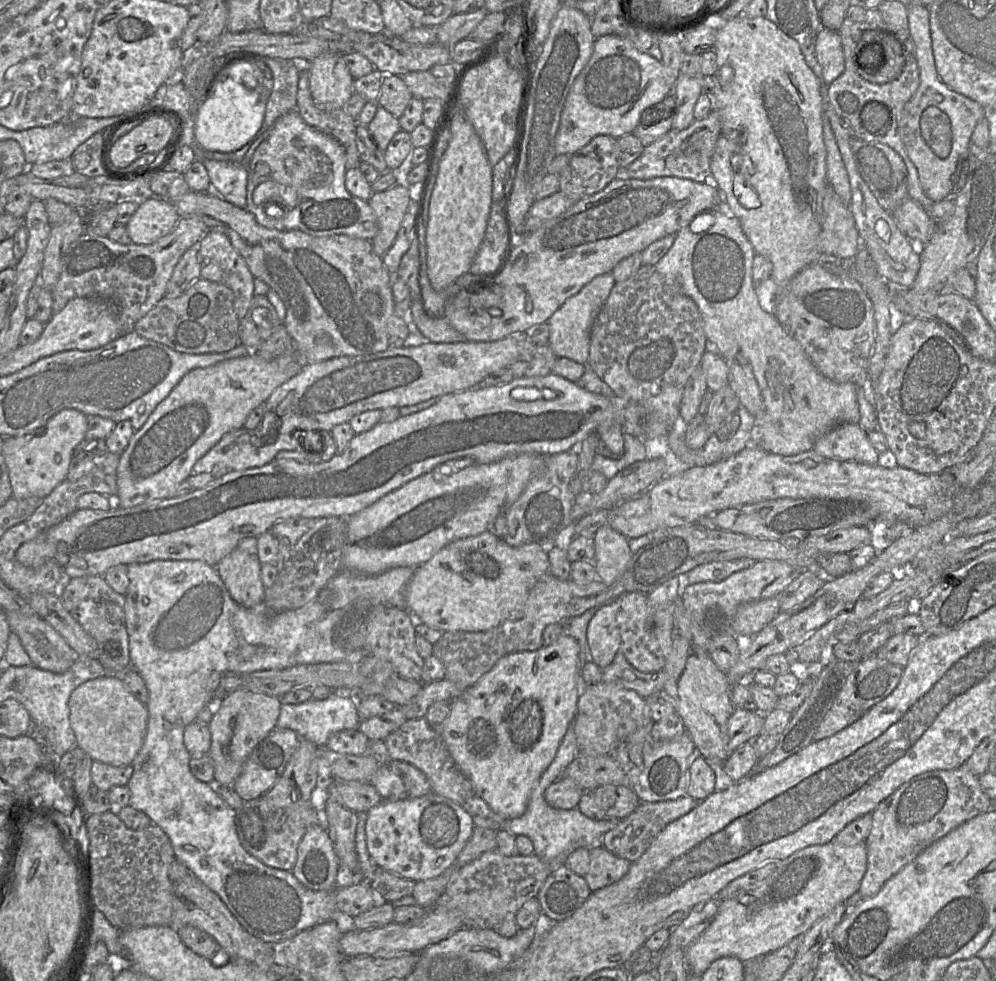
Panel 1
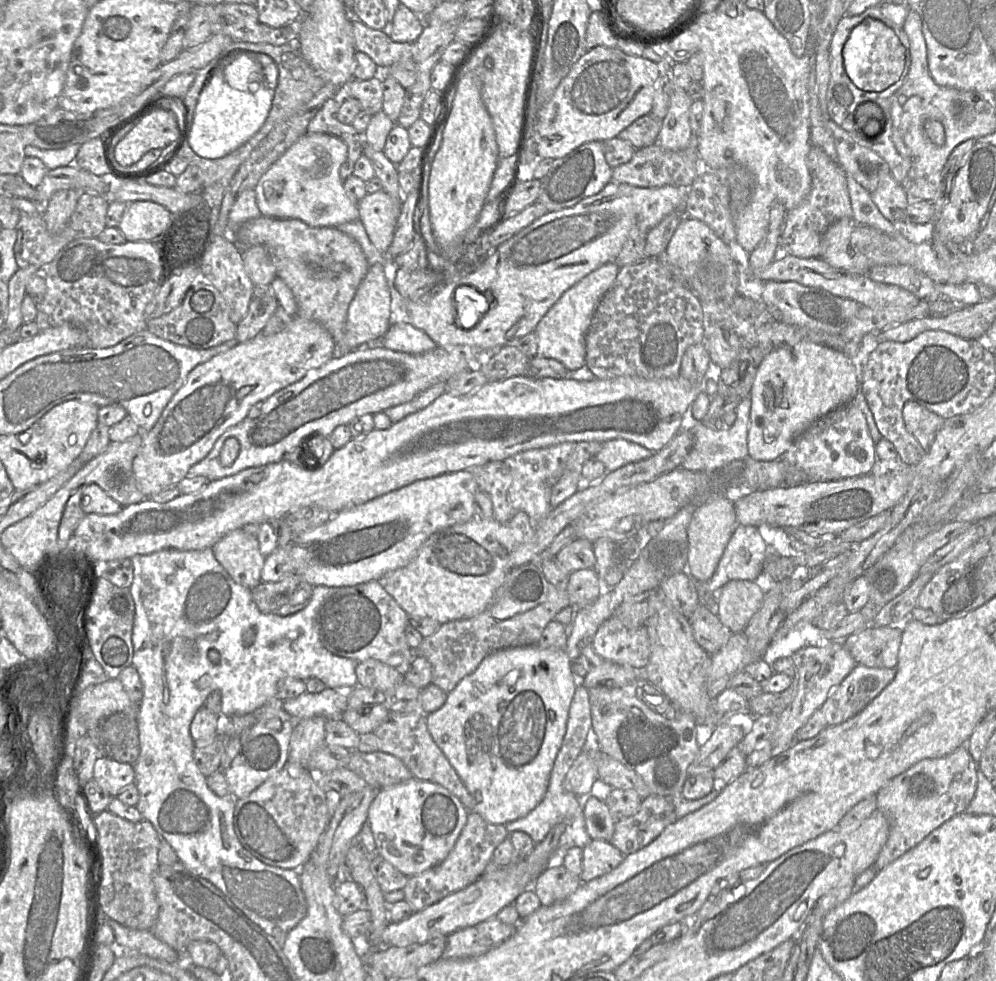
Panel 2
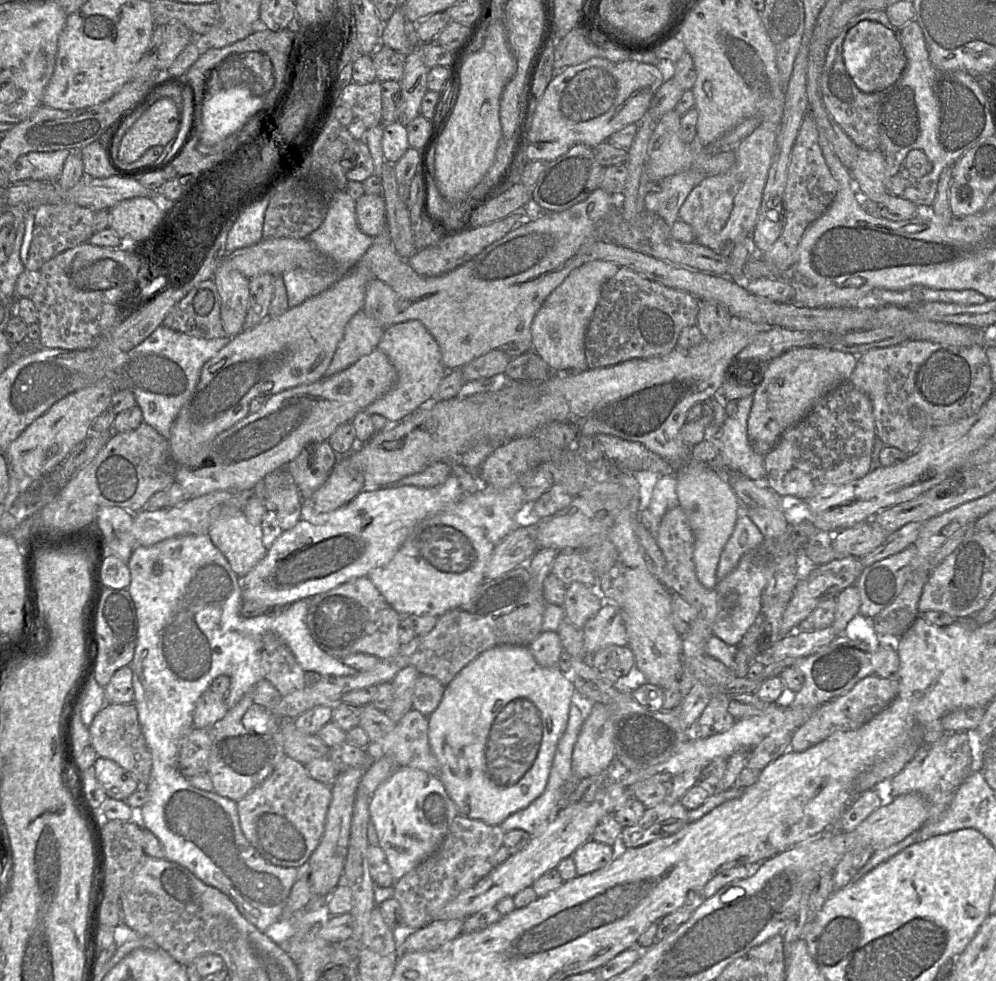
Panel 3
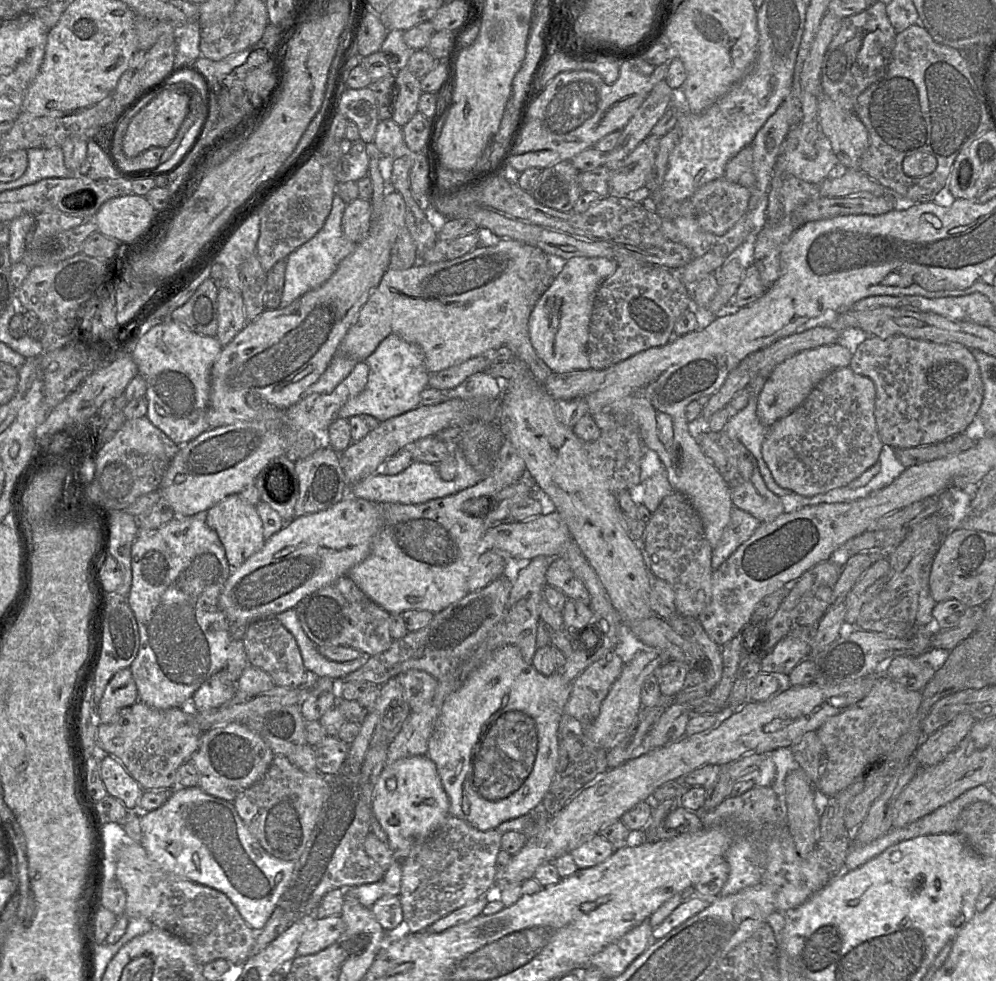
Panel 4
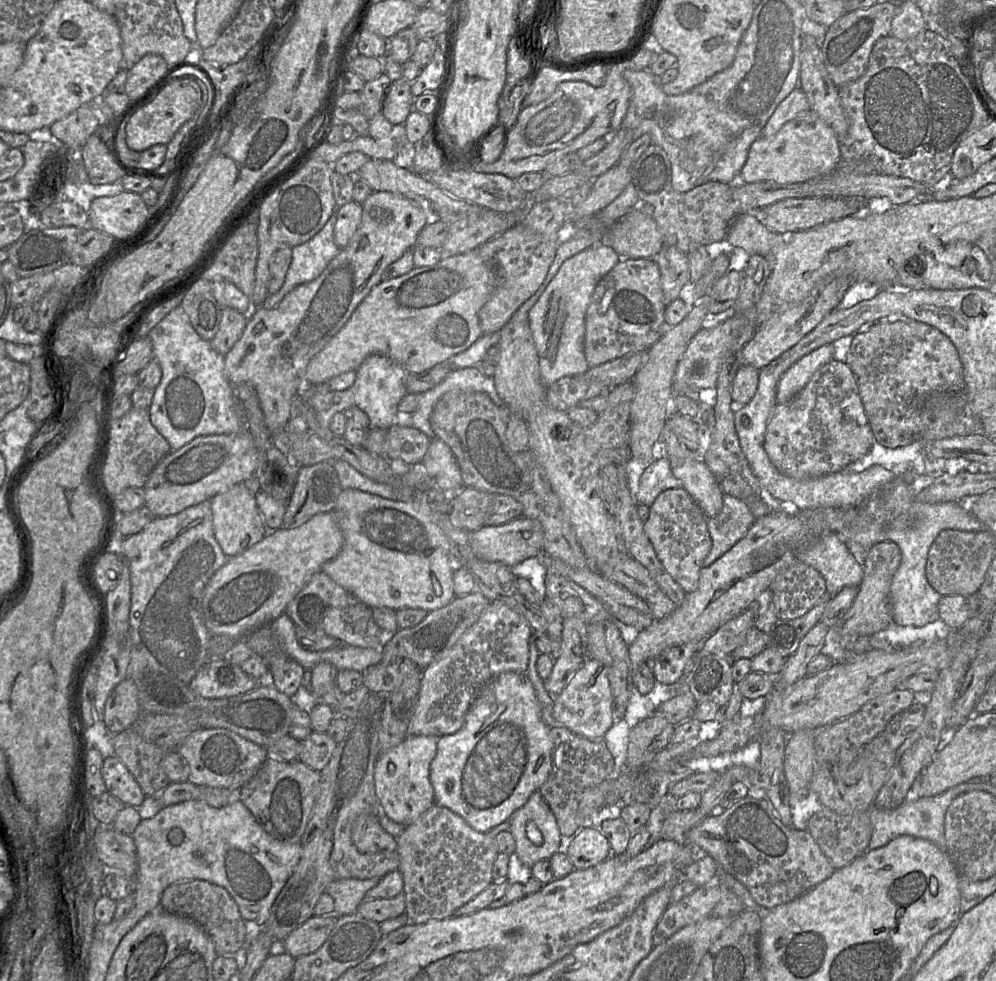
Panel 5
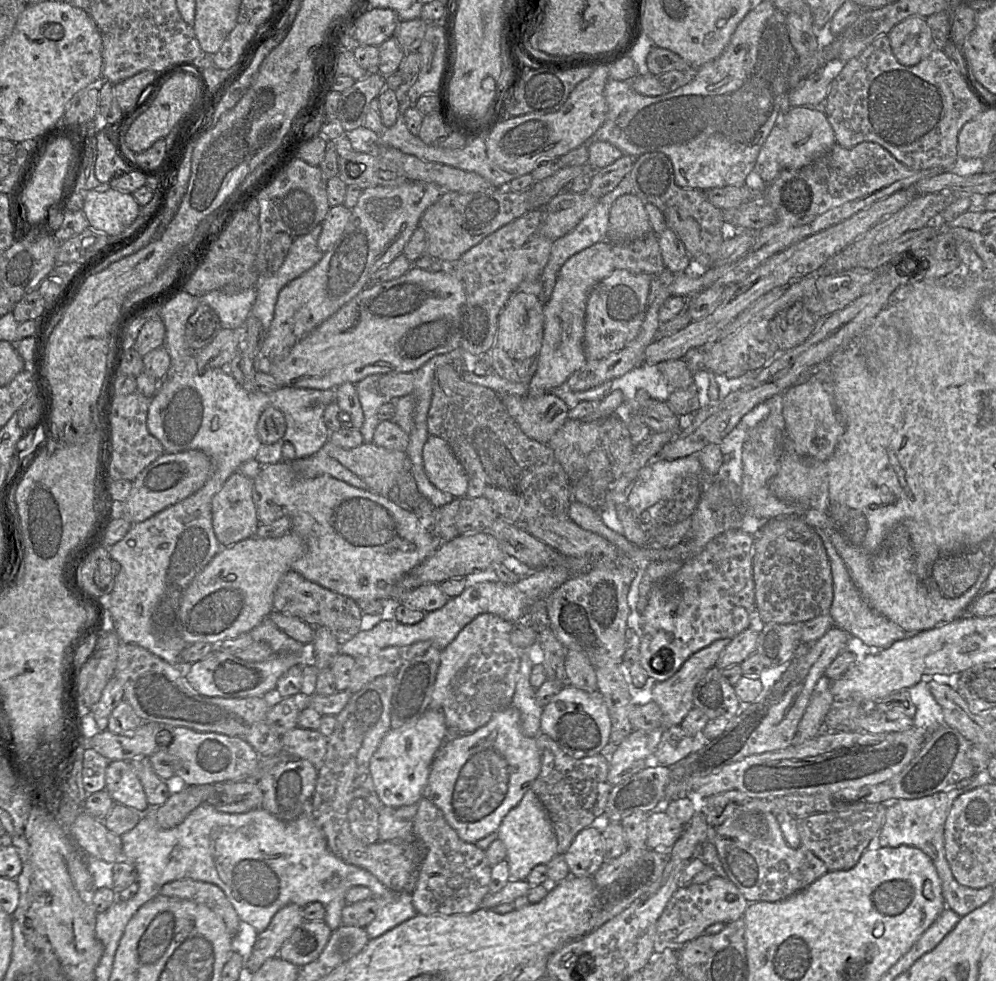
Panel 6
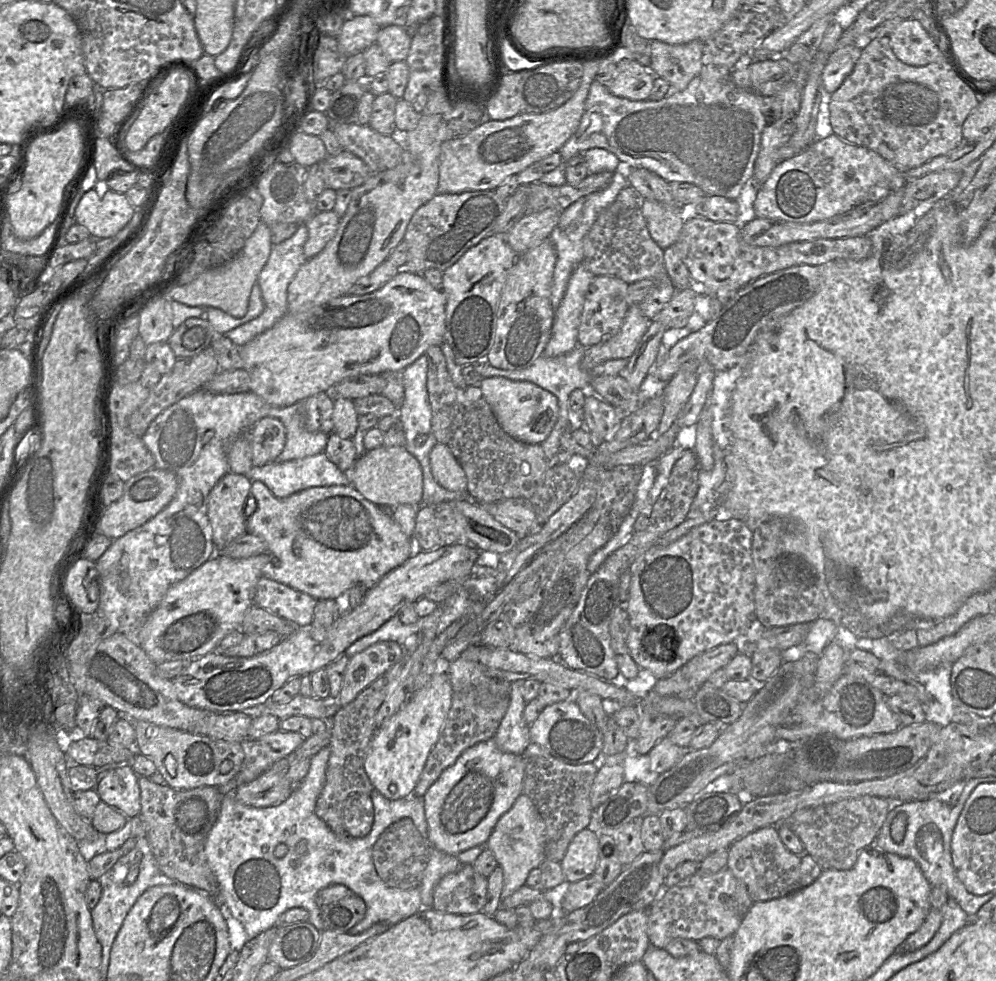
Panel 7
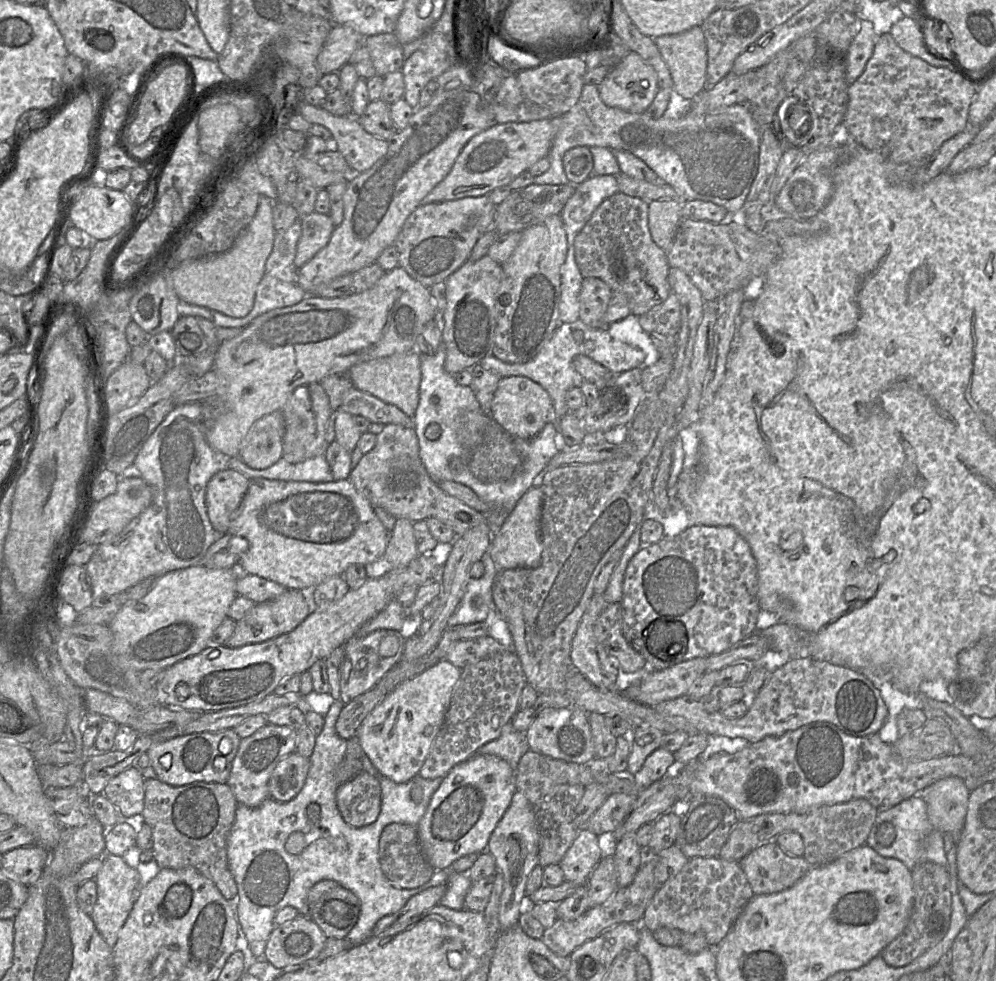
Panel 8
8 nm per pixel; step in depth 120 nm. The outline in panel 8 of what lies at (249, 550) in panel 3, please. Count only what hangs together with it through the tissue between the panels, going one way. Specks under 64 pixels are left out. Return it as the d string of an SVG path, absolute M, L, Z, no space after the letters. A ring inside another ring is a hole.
M226 468L218 471L206 487L208 517L218 534L226 534L233 515L239 509L248 490L250 479Z

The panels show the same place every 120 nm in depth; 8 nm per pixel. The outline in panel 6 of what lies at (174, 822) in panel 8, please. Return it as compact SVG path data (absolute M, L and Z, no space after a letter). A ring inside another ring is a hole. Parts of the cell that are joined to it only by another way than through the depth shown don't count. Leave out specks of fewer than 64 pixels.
M148 757L134 758L129 762L144 788L148 804L162 805L171 793L165 781L152 769Z

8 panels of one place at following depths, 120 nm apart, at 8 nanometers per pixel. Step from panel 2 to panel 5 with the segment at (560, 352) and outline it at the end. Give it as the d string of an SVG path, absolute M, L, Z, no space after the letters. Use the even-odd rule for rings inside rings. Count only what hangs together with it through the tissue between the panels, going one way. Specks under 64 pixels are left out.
M601 242L565 260L540 298L528 312L527 320L537 350L541 380L545 387L560 379L584 374L590 367L584 355L585 317L592 293L599 282L623 258Z

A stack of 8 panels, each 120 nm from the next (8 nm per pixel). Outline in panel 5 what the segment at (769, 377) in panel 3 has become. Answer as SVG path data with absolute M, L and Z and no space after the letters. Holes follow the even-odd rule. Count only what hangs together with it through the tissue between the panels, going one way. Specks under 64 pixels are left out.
M833 344L823 345L800 358L779 379L776 403L792 400L808 383L815 371L833 359Z

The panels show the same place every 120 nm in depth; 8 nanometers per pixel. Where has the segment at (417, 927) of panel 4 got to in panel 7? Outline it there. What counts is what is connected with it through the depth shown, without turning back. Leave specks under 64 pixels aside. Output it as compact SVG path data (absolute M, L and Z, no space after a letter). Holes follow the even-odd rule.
M471 864L461 865L457 872L445 875L435 886L432 909L452 914L478 913L486 904L487 891L488 878L477 873Z

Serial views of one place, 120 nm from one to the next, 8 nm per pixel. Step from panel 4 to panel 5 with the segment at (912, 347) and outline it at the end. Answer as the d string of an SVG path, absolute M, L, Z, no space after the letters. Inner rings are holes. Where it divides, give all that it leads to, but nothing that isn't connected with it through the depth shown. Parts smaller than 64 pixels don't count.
M913 319L881 321L869 331L855 334L845 362L856 377L876 442L892 449L919 440L919 405L929 395L944 392L965 395L964 368L955 345L939 330Z

